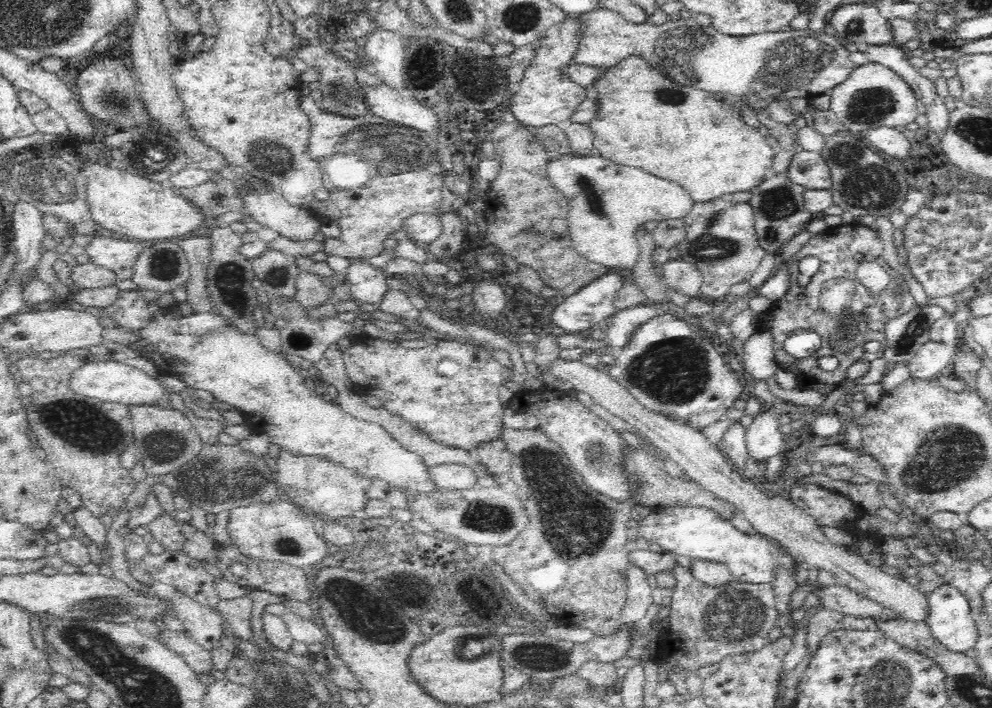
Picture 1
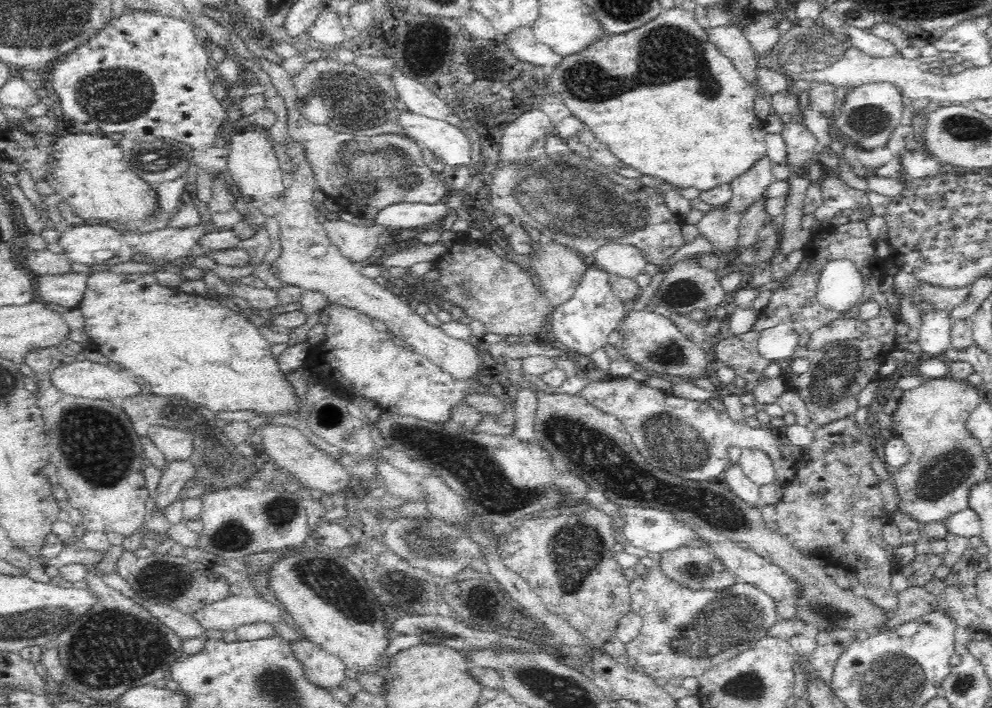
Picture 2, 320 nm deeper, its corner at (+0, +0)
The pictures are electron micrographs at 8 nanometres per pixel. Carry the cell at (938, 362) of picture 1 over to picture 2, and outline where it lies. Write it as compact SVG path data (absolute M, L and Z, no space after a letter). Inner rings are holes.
M939 310L935 314L922 317L920 336L916 342L924 358L944 358L945 353L951 348L950 315L947 311Z

